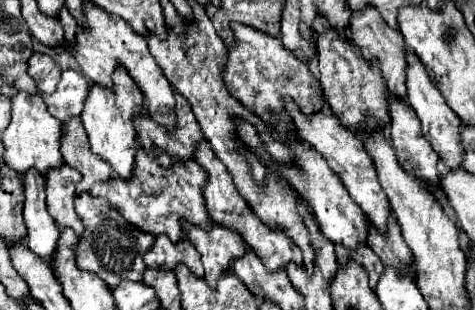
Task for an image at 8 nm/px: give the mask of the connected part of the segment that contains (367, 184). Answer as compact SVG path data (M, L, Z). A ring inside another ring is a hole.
M293 109L293 121L297 125L297 133L301 133L301 137L305 137L305 141L313 149L317 149L325 157L325 161L329 161L329 167L341 177L349 195L353 197L353 201L357 201L357 205L361 205L361 209L365 209L371 223L377 229L381 229L381 233L387 233L387 219L391 213L391 205L389 205L385 191L381 189L373 159L365 151L363 139L357 137L353 131L345 129L343 125L339 125L337 117L333 115L325 115L325 113L303 115L299 109Z

